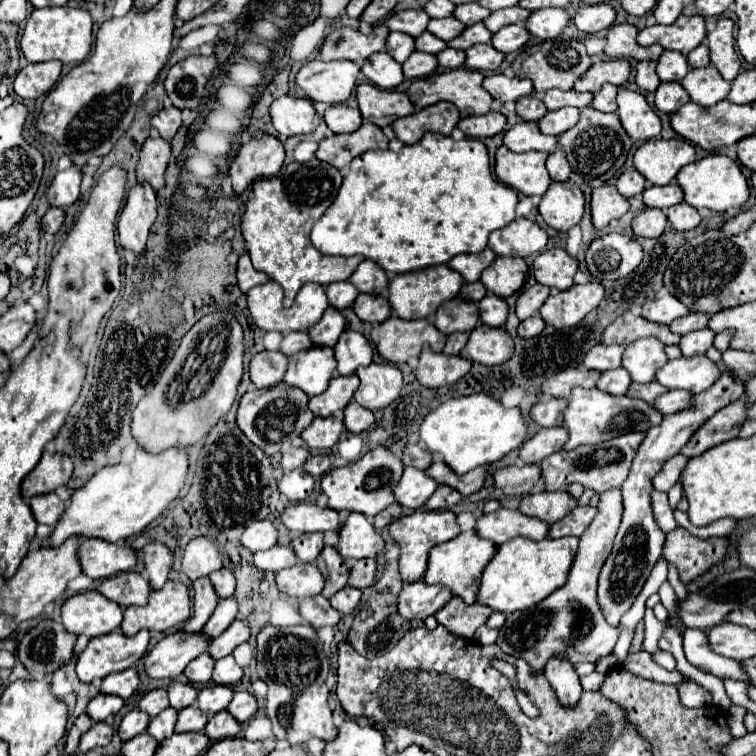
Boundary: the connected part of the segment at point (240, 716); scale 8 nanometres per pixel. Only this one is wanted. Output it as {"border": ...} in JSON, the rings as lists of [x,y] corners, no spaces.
{"border":[[[238,691],[238,693],[234,693],[234,699],[232,699],[230,705],[228,705],[228,711],[232,713],[232,717],[234,717],[236,721],[240,721],[240,723],[252,719],[252,717],[256,715],[256,709],[258,709],[256,697],[254,697],[252,693],[248,693],[248,691]]]}

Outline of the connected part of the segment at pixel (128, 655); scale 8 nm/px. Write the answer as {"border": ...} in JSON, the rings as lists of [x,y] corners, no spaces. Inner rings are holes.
{"border":[[[142,629],[134,637],[126,637],[122,631],[100,635],[90,639],[88,647],[80,653],[76,663],[76,675],[82,683],[92,679],[104,679],[110,673],[130,669],[148,649],[150,633]]]}

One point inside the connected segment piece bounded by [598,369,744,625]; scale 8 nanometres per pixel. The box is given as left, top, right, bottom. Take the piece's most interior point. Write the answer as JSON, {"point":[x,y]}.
{"point":[638,545]}

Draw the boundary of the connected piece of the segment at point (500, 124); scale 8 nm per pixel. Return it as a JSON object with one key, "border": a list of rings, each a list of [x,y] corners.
{"border":[[[490,111],[480,117],[466,117],[466,119],[458,121],[458,129],[466,137],[474,137],[474,139],[494,137],[500,131],[504,131],[504,127],[506,127],[506,117],[496,111]]]}

